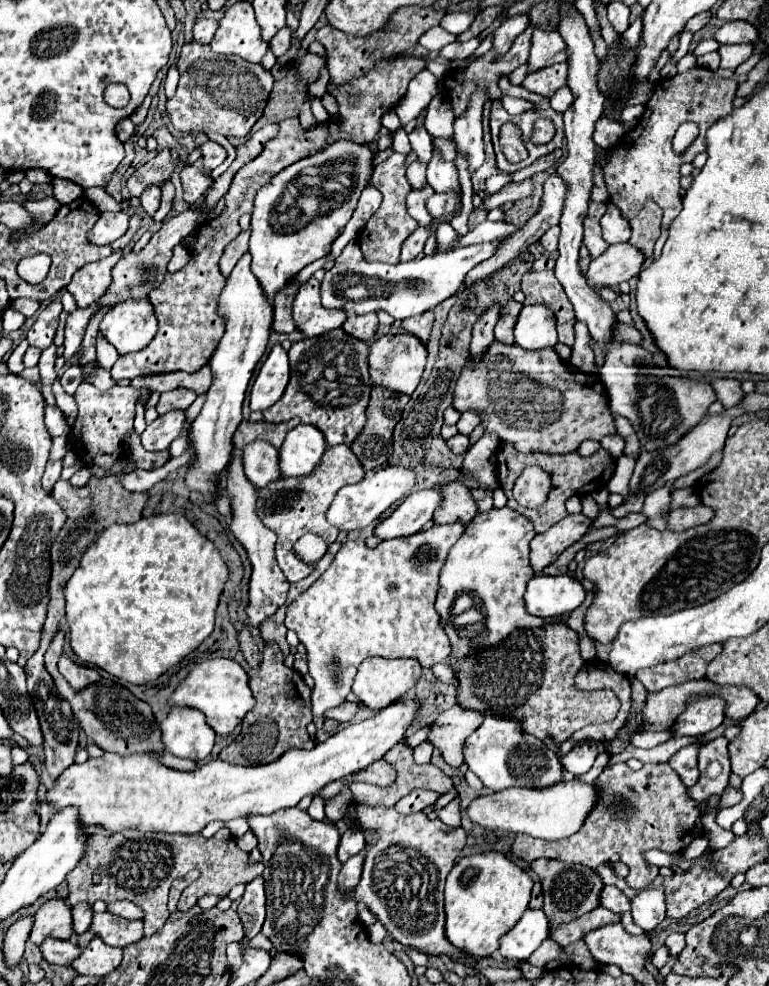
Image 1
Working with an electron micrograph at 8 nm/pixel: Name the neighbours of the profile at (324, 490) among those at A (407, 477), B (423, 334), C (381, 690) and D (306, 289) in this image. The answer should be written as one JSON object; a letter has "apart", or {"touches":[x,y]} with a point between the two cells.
{"A":{"touches":[333,500]},"B":"apart","C":"apart","D":"apart"}

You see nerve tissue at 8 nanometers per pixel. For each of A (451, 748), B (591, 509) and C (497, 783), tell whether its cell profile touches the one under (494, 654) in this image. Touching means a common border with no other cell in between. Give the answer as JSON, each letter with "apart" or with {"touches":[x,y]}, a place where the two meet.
{"A":{"touches":[470,710]},"B":"apart","C":{"touches":[519,725]}}

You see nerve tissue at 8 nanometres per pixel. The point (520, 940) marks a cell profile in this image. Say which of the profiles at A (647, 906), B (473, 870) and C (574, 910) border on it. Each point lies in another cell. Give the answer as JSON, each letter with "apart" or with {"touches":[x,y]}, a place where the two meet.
{"A":"apart","B":{"touches":[511,929]},"C":{"touches":[546,916]}}

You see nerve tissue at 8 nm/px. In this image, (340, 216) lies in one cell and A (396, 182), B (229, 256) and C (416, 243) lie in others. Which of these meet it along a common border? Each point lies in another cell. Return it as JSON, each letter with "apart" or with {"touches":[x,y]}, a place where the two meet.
{"A":{"touches":[371,174]},"B":{"touches":[248,240]},"C":"apart"}

